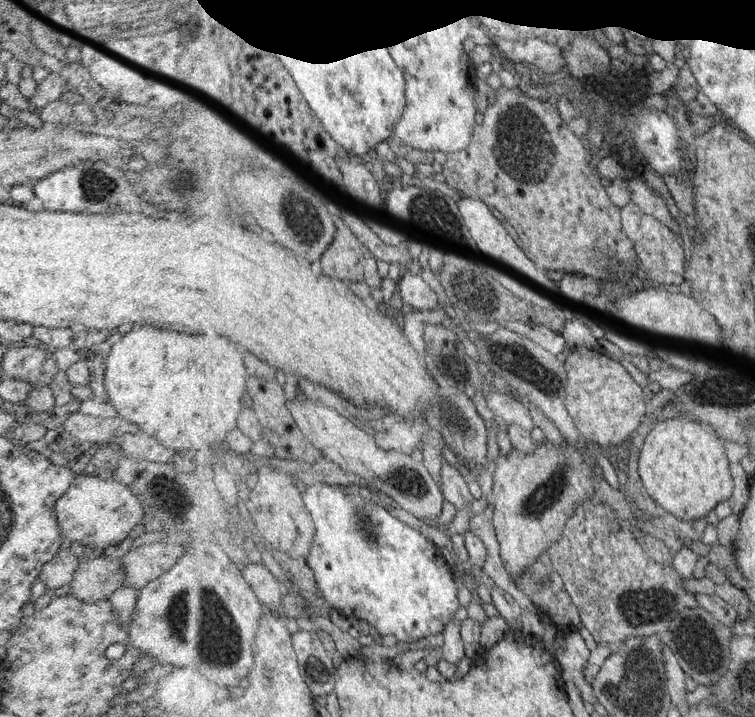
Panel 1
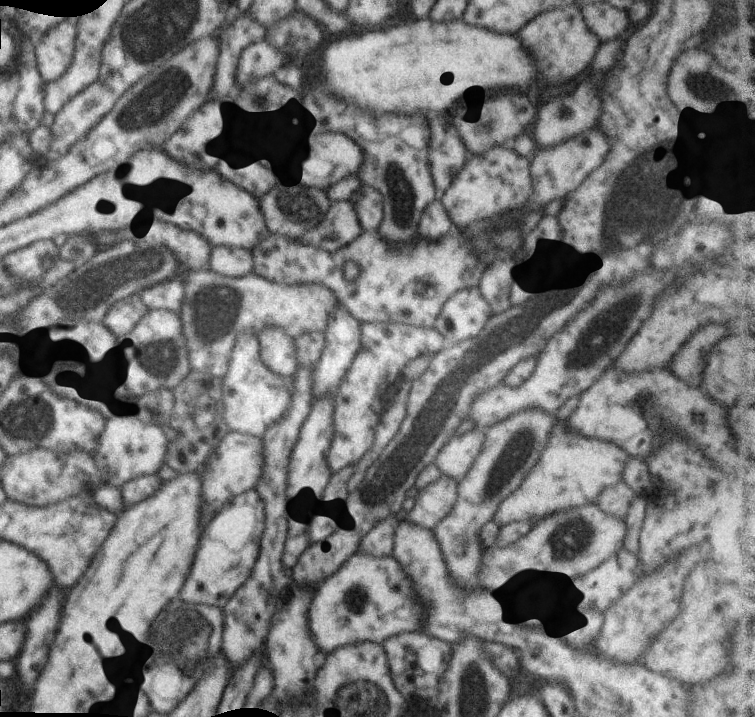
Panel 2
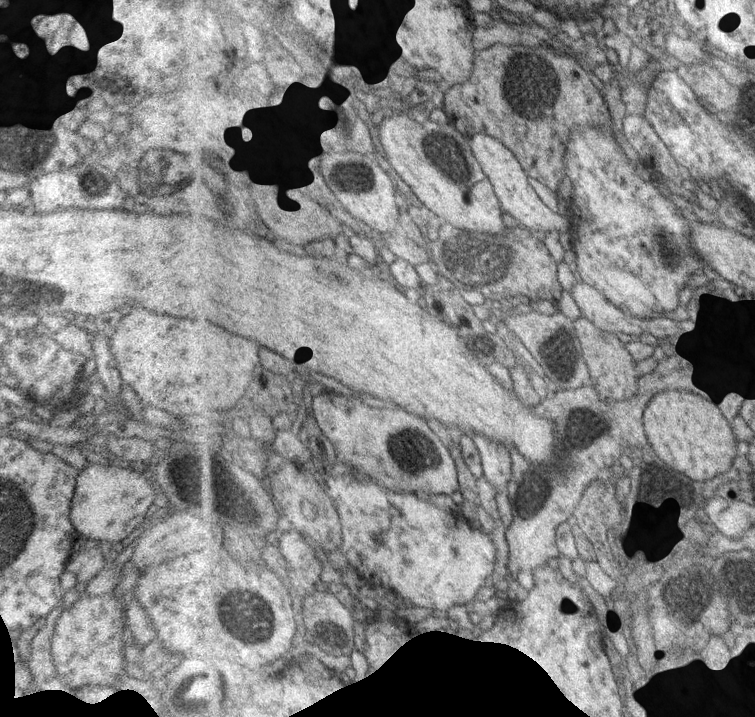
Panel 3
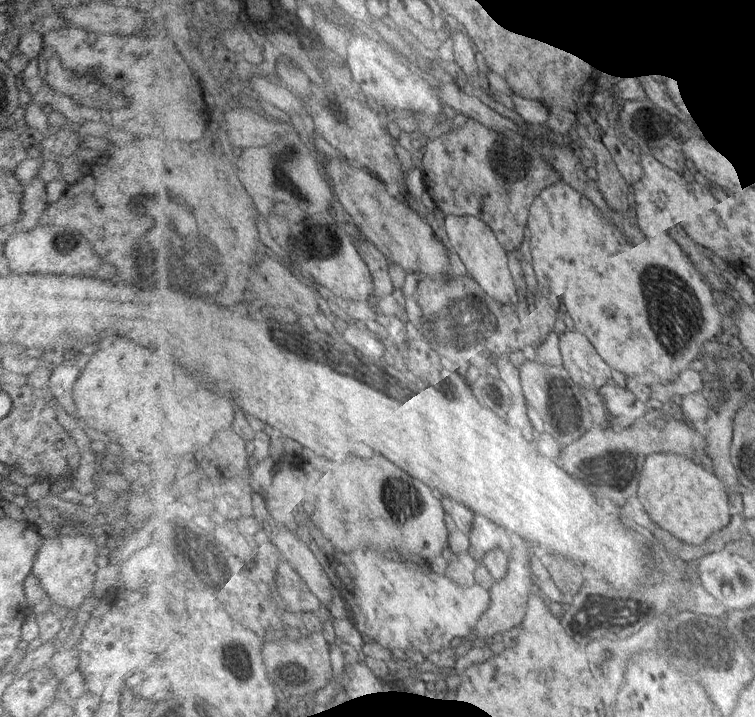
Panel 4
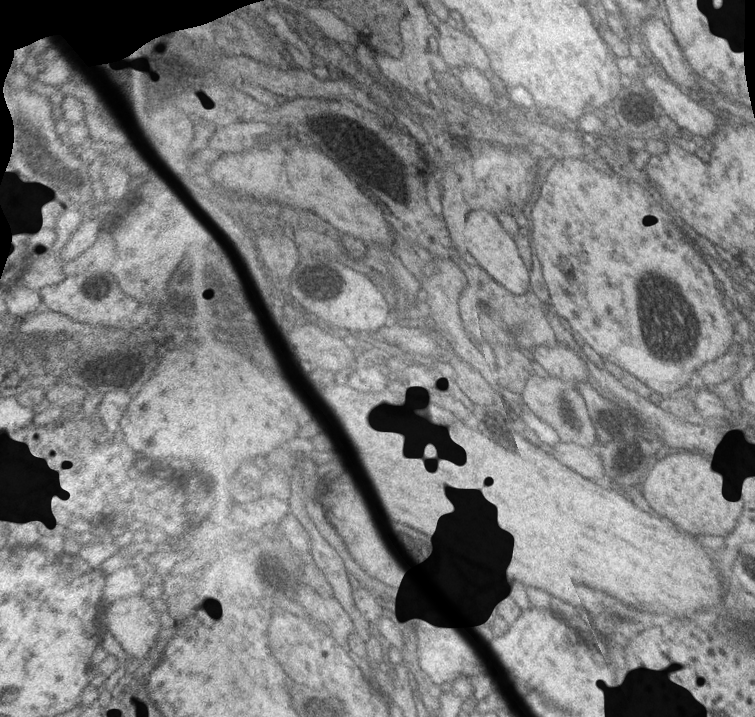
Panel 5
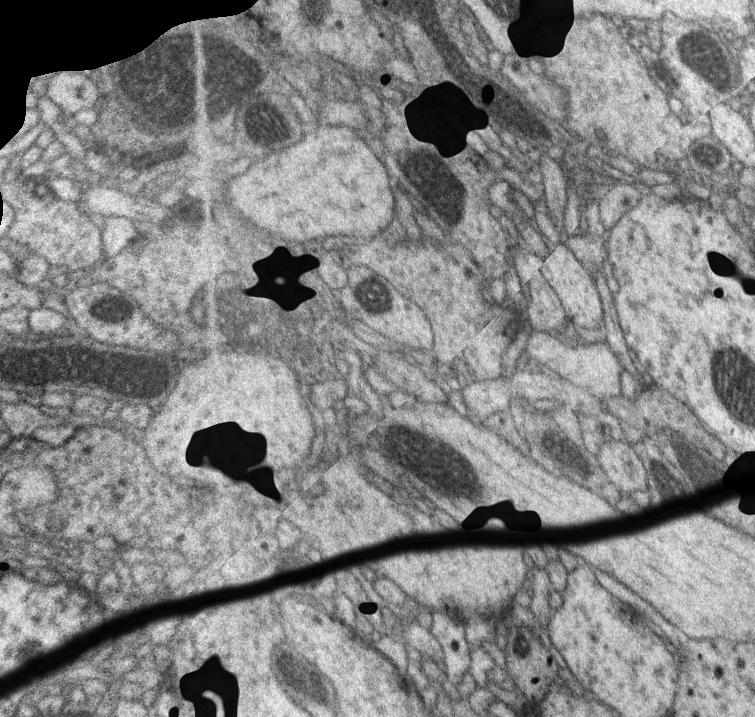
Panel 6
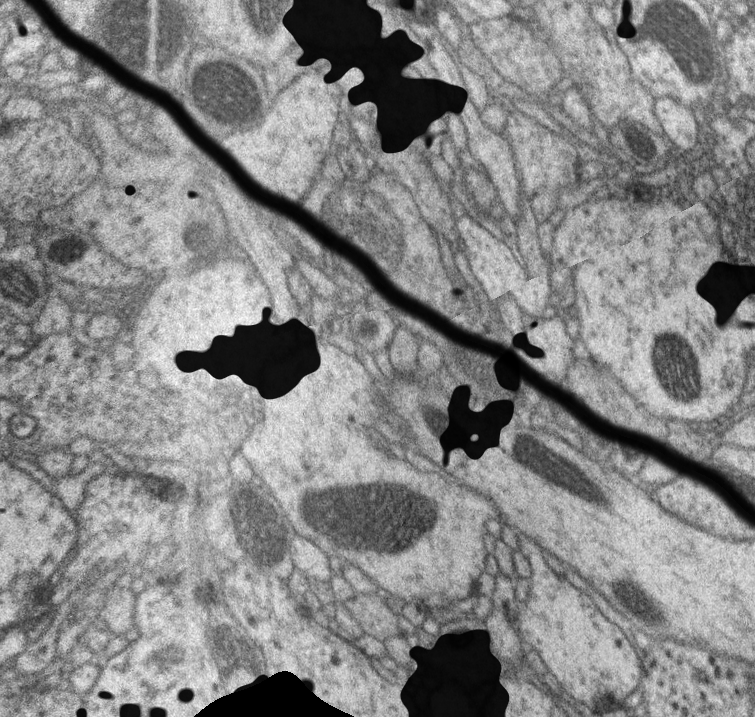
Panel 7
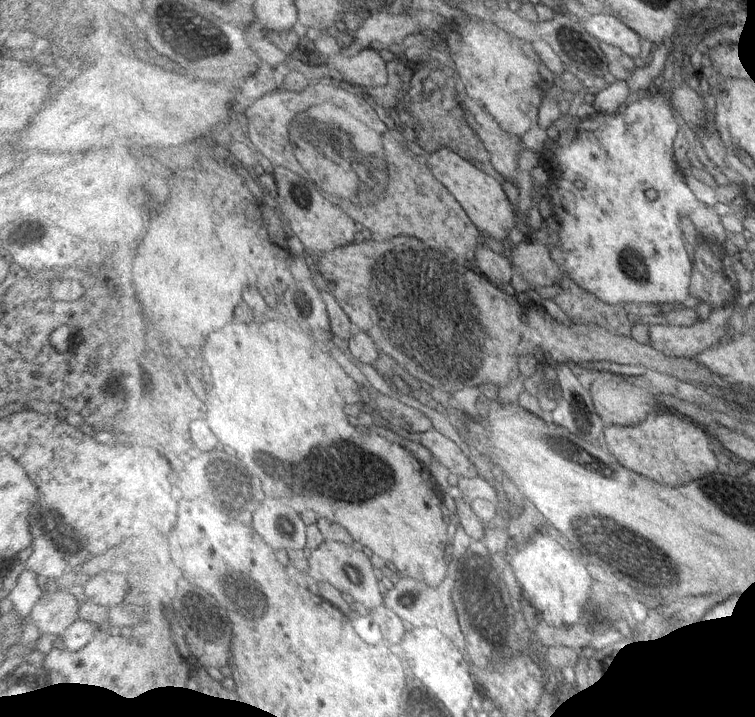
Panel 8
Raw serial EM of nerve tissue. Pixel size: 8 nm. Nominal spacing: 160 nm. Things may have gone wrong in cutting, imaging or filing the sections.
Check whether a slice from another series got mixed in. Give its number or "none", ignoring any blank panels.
2

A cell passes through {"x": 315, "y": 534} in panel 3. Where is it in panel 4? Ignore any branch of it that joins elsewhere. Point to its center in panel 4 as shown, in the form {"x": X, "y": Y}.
{"x": 306, "y": 566}

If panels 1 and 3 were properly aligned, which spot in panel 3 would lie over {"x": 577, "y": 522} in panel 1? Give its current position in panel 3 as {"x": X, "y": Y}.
{"x": 583, "y": 481}

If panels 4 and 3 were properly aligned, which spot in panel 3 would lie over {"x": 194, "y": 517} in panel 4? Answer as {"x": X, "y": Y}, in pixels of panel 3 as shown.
{"x": 239, "y": 459}

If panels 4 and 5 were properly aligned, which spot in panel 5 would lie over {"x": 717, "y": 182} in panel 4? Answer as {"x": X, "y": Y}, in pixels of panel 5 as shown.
{"x": 717, "y": 147}

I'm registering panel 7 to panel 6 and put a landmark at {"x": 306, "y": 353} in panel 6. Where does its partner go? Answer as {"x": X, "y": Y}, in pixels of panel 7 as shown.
{"x": 268, "y": 279}

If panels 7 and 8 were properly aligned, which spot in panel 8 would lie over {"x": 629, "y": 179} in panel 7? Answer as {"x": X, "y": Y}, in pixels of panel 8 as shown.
{"x": 581, "y": 91}

